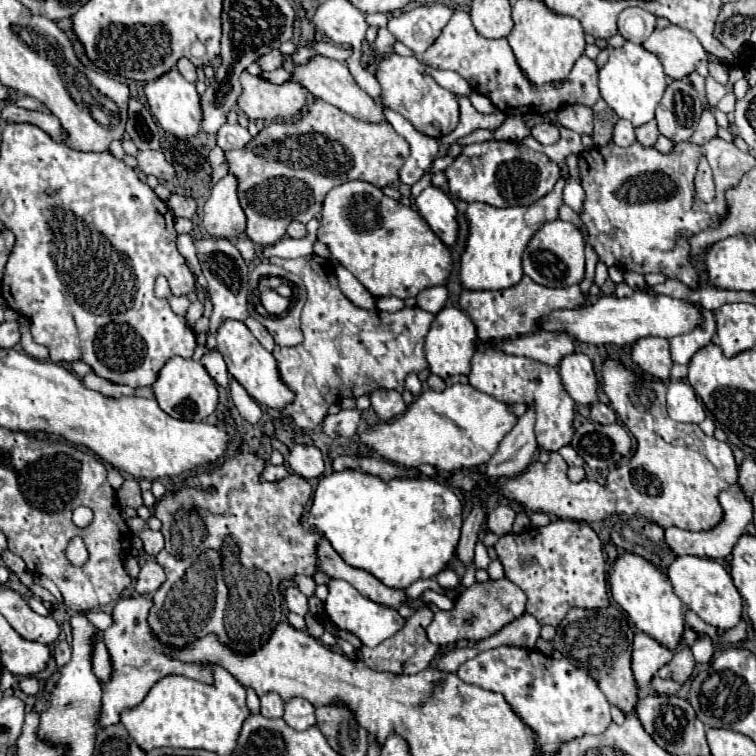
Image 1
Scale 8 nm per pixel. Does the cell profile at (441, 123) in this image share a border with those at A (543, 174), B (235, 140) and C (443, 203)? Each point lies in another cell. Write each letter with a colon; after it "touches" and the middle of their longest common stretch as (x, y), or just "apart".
A: apart
B: apart
C: apart

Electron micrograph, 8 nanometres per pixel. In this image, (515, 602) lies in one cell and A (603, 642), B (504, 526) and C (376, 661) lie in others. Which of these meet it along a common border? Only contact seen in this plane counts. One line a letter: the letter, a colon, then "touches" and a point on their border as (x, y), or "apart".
A: apart
B: apart
C: touches (428, 636)

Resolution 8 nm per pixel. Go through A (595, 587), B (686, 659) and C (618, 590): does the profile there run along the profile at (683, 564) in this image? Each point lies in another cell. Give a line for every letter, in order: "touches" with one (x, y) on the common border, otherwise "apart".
A: apart
B: apart
C: touches (674, 589)

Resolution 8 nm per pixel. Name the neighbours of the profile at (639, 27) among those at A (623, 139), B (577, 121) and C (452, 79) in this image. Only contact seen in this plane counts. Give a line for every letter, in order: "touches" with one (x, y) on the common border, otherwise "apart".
A: apart
B: apart
C: apart

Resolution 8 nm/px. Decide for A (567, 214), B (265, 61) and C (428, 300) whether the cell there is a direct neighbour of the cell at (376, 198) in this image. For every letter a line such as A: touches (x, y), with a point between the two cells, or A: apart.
A: apart
B: apart
C: touches (428, 286)

